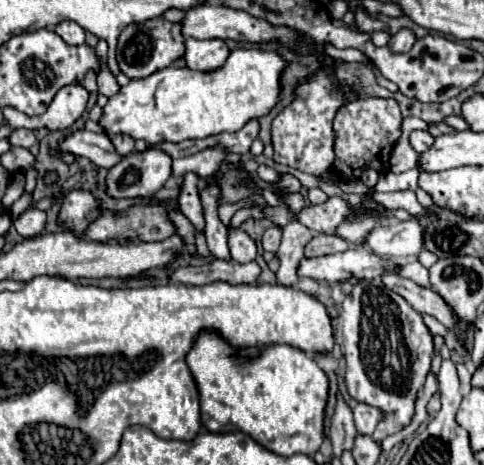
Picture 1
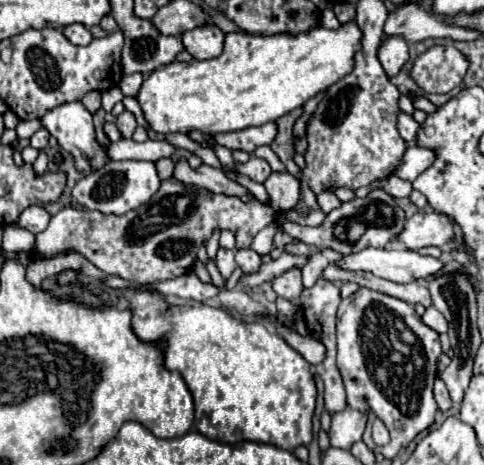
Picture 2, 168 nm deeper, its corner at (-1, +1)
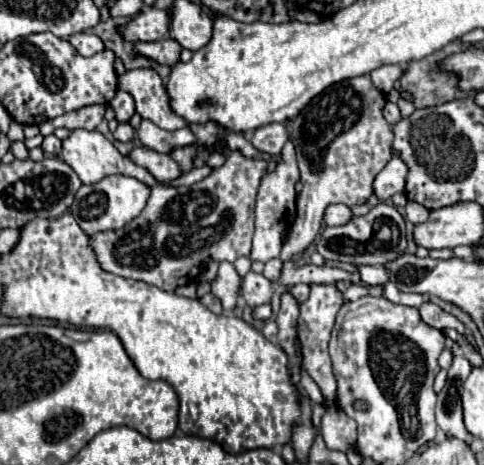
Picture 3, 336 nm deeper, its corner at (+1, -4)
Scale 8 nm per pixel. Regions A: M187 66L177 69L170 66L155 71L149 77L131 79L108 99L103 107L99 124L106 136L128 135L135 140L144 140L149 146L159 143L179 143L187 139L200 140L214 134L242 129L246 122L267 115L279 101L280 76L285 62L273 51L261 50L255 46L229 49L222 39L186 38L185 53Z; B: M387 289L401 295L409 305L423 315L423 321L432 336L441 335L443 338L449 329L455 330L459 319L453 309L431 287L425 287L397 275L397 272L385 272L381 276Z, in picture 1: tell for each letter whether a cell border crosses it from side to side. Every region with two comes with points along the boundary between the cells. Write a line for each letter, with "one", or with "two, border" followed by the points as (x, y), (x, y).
A: two, border (231, 50), (220, 68), (203, 72), (189, 68), (187, 65)
B: two, border (423, 315), (425, 313), (434, 316), (448, 329)

